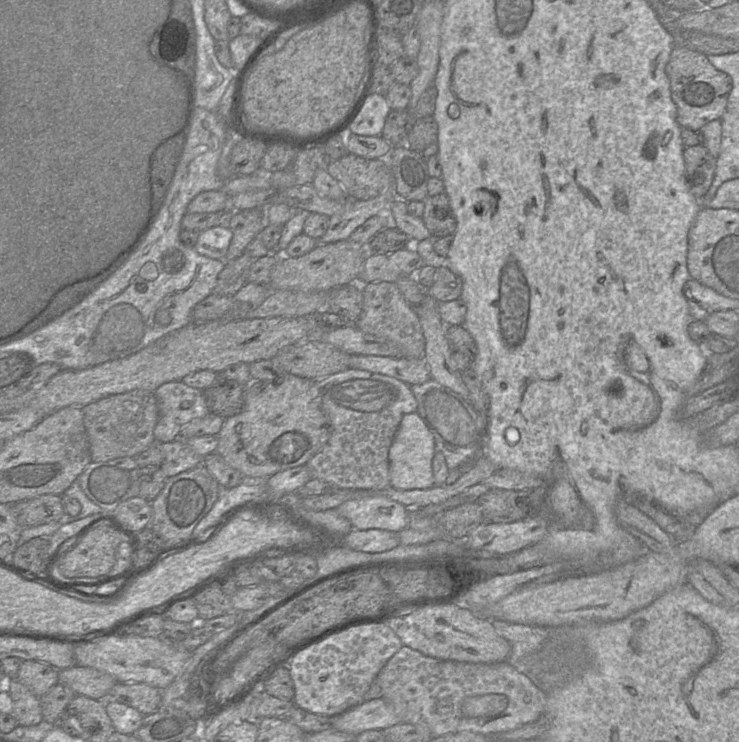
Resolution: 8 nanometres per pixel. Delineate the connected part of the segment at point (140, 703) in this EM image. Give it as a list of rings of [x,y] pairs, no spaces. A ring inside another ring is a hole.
[[[117,682],[105,701],[117,701],[138,710],[143,716],[157,711],[162,701],[162,691],[139,682]]]

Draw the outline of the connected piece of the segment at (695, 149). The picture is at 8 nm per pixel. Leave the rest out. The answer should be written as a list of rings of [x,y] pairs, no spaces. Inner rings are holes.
[[[703,145],[684,148],[685,180],[700,202],[710,190],[716,171],[716,158]]]

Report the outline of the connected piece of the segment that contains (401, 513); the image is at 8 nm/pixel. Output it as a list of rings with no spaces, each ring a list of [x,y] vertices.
[[[386,497],[348,500],[337,507],[353,529],[381,529],[399,533],[409,525],[406,507]]]

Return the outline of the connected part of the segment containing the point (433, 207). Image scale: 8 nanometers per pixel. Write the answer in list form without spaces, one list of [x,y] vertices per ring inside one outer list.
[[[446,192],[428,196],[424,201],[424,206],[424,213],[421,218],[432,238],[454,234],[456,220]]]

